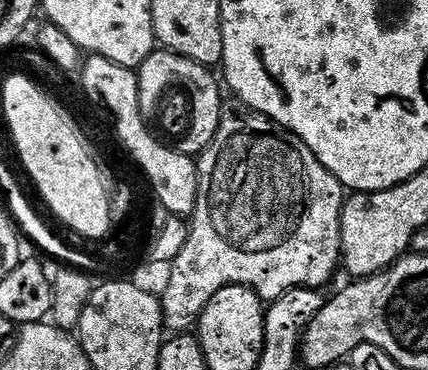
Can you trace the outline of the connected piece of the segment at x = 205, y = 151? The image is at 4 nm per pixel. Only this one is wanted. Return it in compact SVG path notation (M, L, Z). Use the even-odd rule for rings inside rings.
M237 99L223 100L218 112L216 131L209 143L202 148L202 152L197 154L196 164L198 167L198 186L194 196L194 212L189 218L186 230L186 242L184 247L180 247L180 251L174 257L174 260L169 262L170 274L166 277L166 286L163 287L162 293L160 292L162 323L171 334L187 332L195 324L198 312L202 310L204 303L208 303L208 299L212 299L212 295L216 295L216 291L220 291L220 287L246 285L252 291L256 291L256 295L261 297L263 302L269 303L275 301L280 295L284 295L284 291L289 289L303 287L318 289L333 275L334 268L336 270L339 268L340 211L344 200L344 186L336 179L336 175L332 175L332 171L328 171L328 167L324 167L324 163L320 163L320 159L316 159L316 155L312 155L312 151L308 151L306 144L292 131L288 131L282 125L277 125L268 115L248 107L243 101Z

